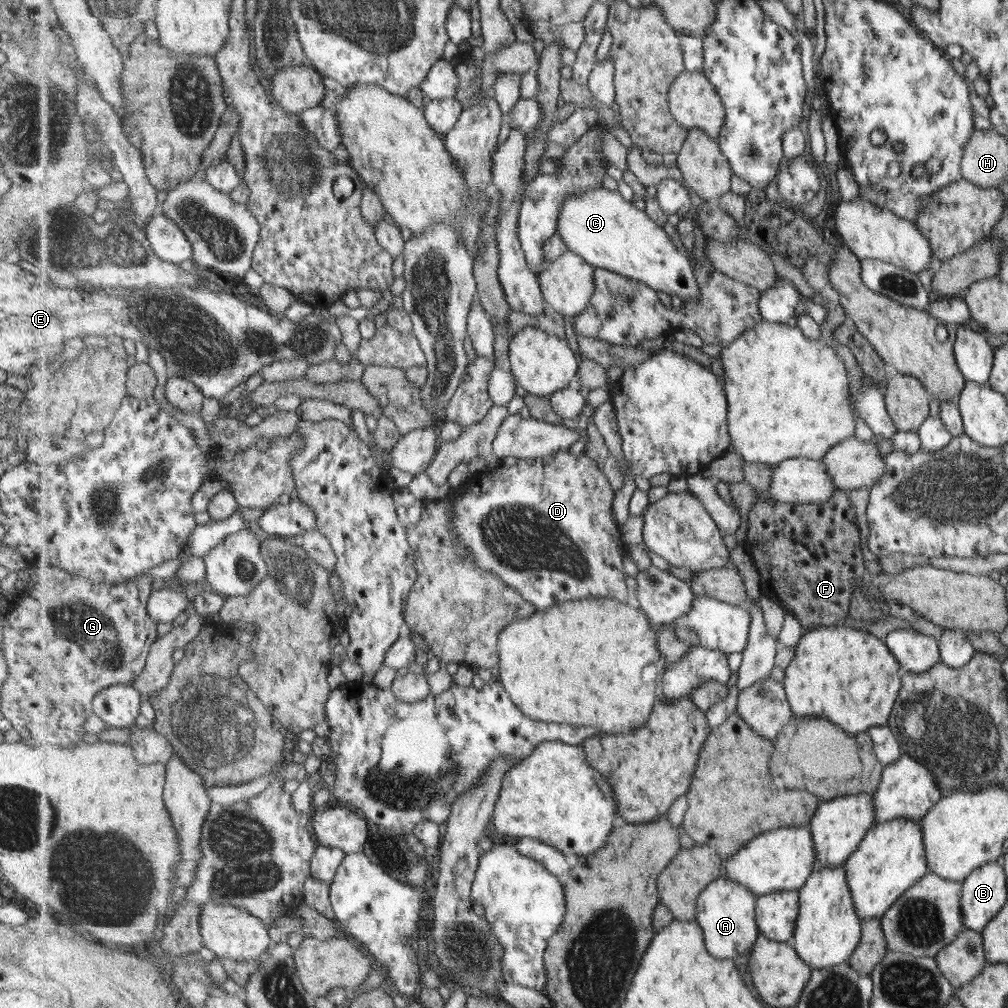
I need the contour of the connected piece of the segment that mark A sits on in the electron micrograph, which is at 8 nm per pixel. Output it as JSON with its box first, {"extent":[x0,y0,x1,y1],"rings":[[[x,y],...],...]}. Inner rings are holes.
{"extent":[695,874,761,960],"rings":[[[724,874],[707,886],[706,891],[699,896],[695,910],[698,912],[696,920],[703,927],[706,948],[711,956],[723,960],[737,960],[747,954],[751,956],[761,934],[756,914],[757,904],[758,896],[747,886],[725,878]]]}

